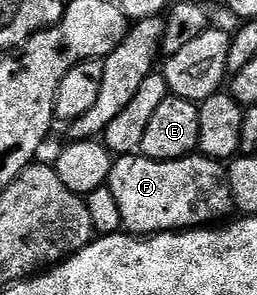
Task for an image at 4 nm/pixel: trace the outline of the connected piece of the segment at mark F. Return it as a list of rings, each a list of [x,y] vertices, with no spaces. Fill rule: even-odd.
[[[123,155],[111,168],[109,184],[121,206],[123,229],[131,235],[174,233],[207,227],[230,218],[235,209],[235,196],[227,178],[227,169],[220,162],[202,155],[182,157],[176,161]]]

